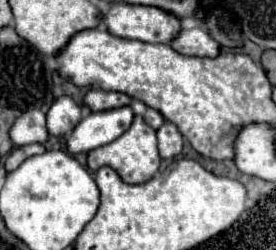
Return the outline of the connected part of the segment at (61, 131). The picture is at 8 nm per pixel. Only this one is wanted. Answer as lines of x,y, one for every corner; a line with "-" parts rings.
60,96
52,102
46,114
46,126
52,136
64,136
80,122
82,110
70,96

